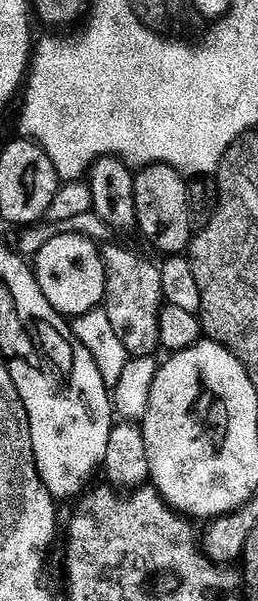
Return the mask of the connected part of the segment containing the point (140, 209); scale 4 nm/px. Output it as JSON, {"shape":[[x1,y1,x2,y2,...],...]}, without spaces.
{"shape":[[166,164,142,167,133,177,133,211,135,224,166,257,180,257,188,249,194,235,193,216,189,213,189,188,186,177]]}

